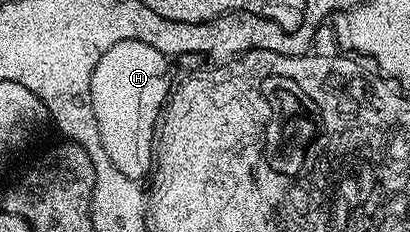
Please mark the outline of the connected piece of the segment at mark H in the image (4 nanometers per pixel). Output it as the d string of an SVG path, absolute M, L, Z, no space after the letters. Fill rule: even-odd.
M118 41L102 53L90 77L88 101L94 109L94 119L106 157L110 157L110 161L114 161L126 177L137 181L147 180L154 167L154 140L174 87L168 76L168 63L169 56L154 49L154 45L146 45L146 41Z

